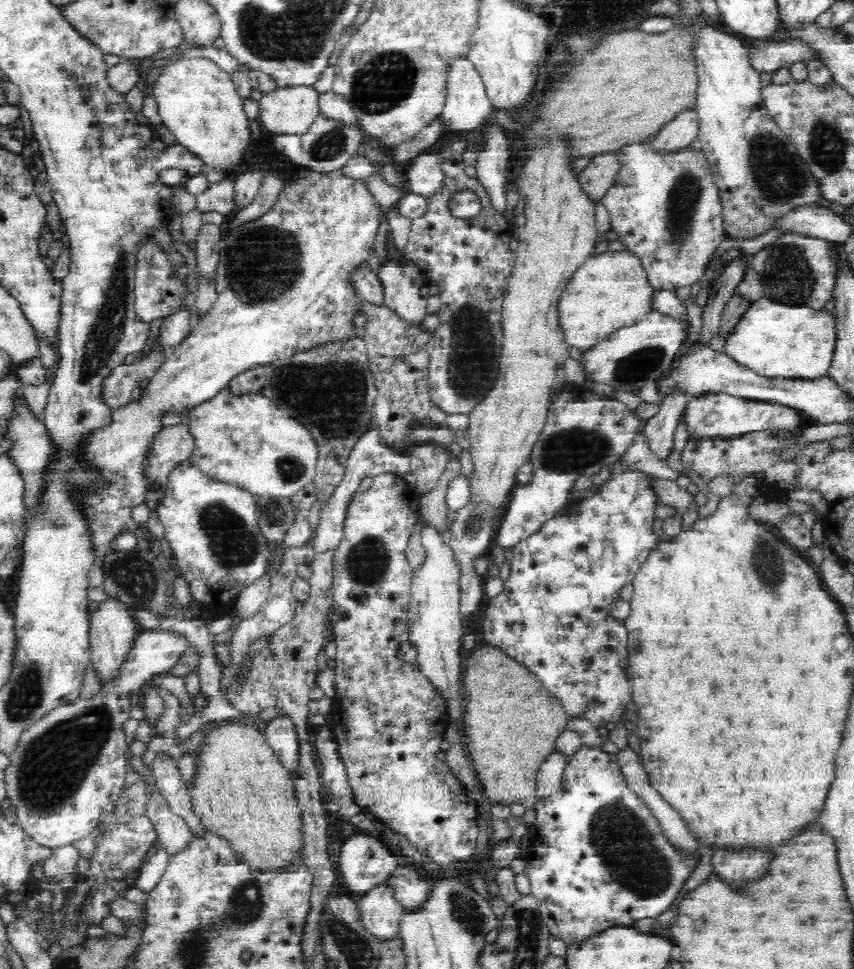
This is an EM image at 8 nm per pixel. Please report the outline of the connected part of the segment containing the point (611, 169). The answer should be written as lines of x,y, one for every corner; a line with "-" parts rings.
614,152
598,155
590,160
588,165
576,174
580,191
589,202
594,204
606,195
616,176
616,157

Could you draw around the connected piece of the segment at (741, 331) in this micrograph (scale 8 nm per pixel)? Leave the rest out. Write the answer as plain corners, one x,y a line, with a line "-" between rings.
762,296
751,302
724,337
724,356
761,377
814,380
827,375
836,340
834,314
788,306

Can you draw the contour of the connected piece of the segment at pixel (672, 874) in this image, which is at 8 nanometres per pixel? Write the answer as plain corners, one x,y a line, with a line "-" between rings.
568,729
559,734
555,750
567,762
563,787
535,804
537,815
530,849
523,855
526,859
523,873
530,879
531,896
537,901
551,935
568,943
666,912
699,865
698,851
683,850
670,841
651,806
626,786
617,755
604,752
601,747
583,745
577,732

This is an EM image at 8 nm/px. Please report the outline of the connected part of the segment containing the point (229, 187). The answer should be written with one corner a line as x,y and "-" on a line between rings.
228,173
219,182
210,183
202,194
196,196
194,211
202,214
215,210
227,217
232,212
233,177

